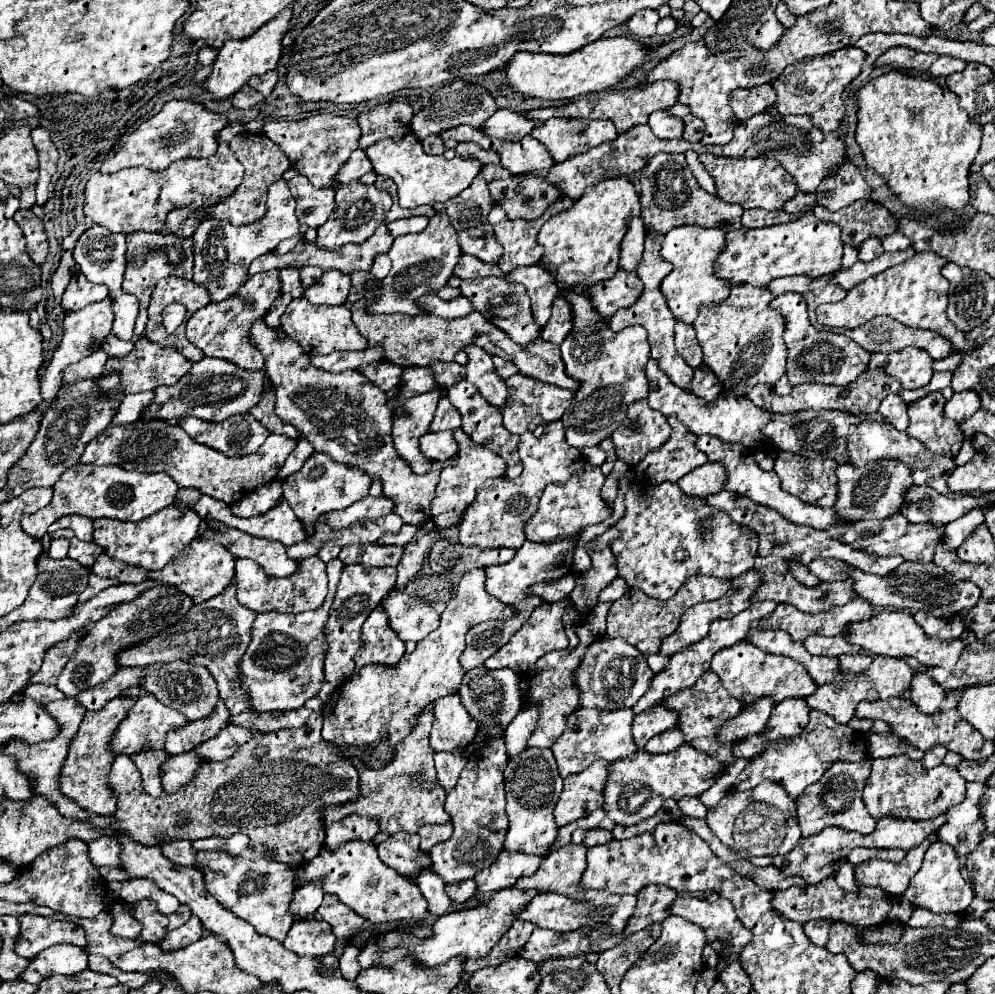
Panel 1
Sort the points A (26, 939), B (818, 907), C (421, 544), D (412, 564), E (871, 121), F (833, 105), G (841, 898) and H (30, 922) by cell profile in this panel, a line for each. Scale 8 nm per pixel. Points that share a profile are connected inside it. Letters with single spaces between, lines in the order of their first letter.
A H
B G
C D
E
F

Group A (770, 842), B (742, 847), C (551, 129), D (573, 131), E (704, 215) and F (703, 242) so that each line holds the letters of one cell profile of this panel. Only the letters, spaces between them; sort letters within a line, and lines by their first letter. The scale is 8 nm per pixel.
A B
C D
E
F

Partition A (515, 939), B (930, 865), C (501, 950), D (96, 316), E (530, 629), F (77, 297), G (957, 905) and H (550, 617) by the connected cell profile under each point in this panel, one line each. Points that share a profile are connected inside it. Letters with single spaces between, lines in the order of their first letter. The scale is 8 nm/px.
A C
B G
D
E H
F

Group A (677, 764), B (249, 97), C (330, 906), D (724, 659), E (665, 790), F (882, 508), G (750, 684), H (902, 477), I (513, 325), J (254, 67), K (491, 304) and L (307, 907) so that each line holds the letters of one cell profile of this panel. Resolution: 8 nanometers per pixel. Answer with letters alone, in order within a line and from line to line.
A E
B
C
D G
F H
I K
J
L

